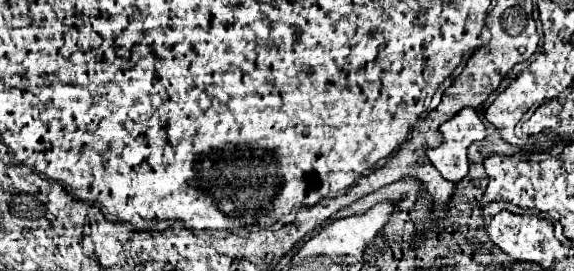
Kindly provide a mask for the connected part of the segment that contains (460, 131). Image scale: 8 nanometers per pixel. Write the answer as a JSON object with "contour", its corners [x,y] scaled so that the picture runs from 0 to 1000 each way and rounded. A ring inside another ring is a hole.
{"contour":[[[810,395],[772,454],[765,483],[772,491],[772,528],[761,550],[744,557],[744,579],[775,661],[796,675],[817,631],[814,542],[824,520],[841,513],[841,454],[824,395]]]}

